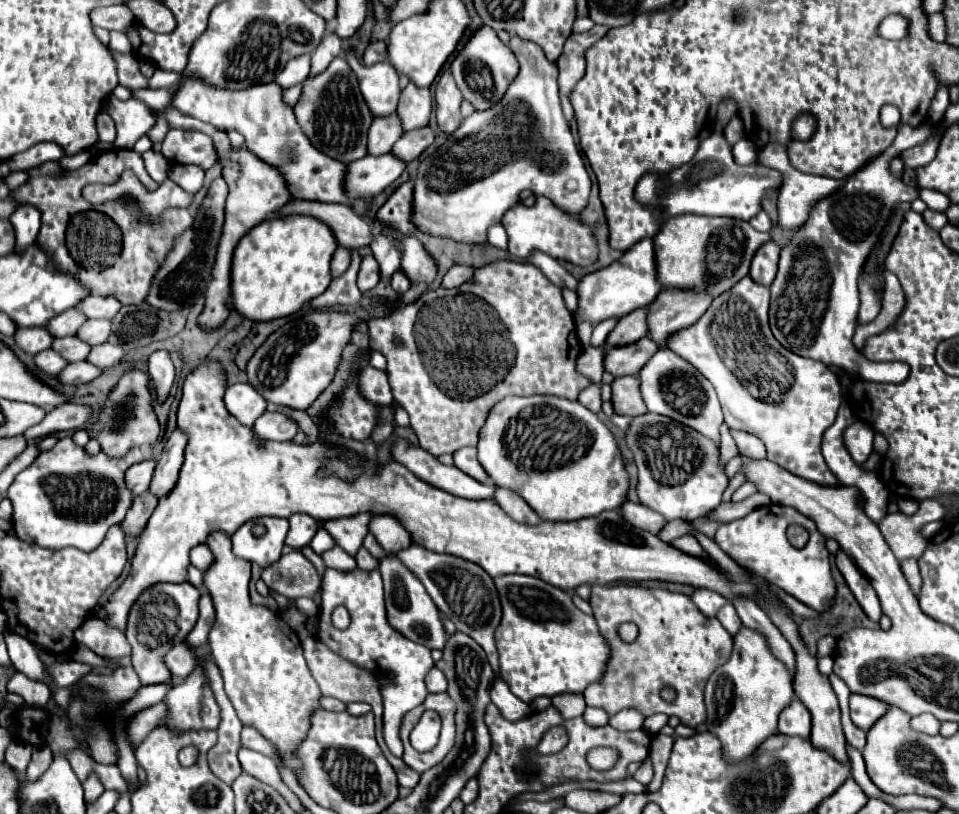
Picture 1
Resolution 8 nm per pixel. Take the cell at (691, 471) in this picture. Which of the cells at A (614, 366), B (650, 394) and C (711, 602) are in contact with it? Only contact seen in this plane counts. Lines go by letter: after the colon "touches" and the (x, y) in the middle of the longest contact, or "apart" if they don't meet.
A: apart
B: touches (685, 424)
C: apart

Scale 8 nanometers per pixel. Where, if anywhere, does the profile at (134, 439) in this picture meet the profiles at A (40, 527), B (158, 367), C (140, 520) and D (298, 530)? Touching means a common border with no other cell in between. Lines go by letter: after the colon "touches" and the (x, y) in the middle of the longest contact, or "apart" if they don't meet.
A: touches (122, 454)
B: touches (151, 385)
C: apart
D: apart

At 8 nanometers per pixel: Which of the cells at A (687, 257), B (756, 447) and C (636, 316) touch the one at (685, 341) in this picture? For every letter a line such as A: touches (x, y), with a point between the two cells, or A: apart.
A: touches (732, 286)
B: touches (753, 436)
C: apart

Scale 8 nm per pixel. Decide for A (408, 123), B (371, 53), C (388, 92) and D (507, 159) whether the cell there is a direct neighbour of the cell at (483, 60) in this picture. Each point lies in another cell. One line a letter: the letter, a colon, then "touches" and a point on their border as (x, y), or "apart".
A: apart
B: apart
C: apart
D: touches (509, 85)

